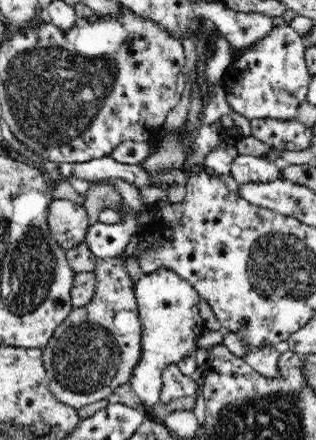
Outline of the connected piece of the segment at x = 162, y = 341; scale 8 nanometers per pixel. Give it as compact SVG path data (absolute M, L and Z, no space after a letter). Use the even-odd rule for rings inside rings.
M157 268L144 274L133 286L141 322L141 357L129 381L140 400L151 407L156 404L163 373L196 352L198 338L207 330L199 313L200 296L194 286L170 268Z

